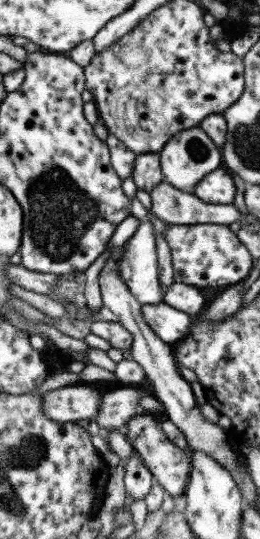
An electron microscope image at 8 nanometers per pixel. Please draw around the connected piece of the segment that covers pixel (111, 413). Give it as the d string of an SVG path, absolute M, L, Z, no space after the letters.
M114 385L109 388L101 395L94 423L106 430L125 425L131 415L143 411L139 405L142 394L144 392L138 386Z

